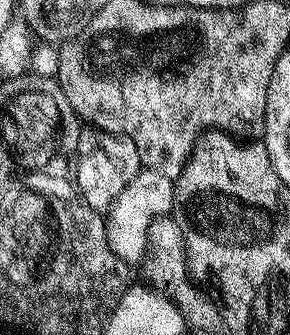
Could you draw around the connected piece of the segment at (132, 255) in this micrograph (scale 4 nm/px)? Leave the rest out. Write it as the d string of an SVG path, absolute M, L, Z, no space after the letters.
M142 170L106 216L108 241L114 254L118 254L118 258L122 258L122 262L129 266L135 266L143 256L145 259L154 223L167 217L171 208L174 208L174 182L166 178L166 174Z

